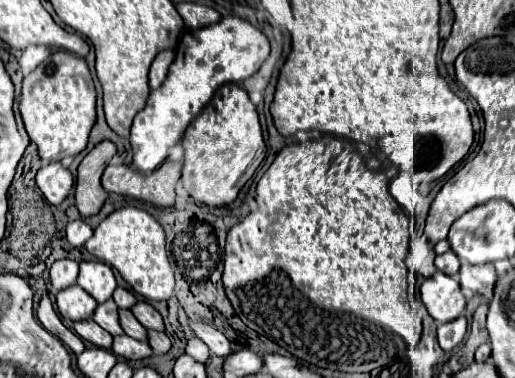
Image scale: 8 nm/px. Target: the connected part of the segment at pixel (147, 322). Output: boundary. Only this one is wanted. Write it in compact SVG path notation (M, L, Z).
M139 301L137 305L133 305L131 311L133 311L133 315L137 317L137 321L139 321L143 327L155 329L155 331L165 331L163 317L161 317L161 313L159 313L153 305L149 305L149 303L145 303L145 301Z

